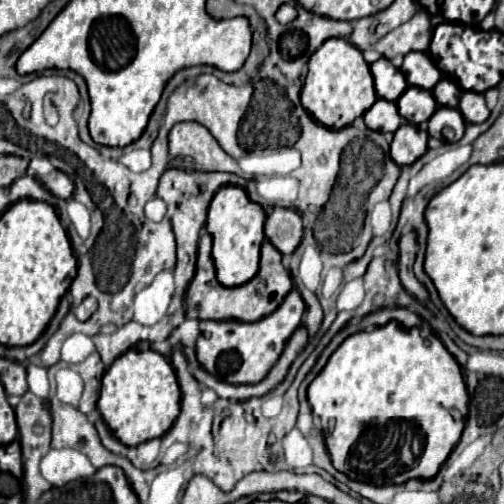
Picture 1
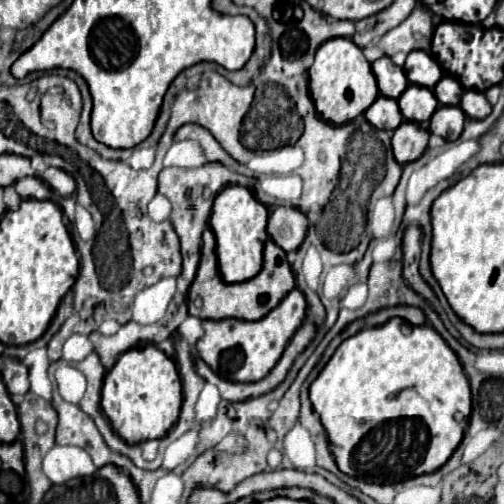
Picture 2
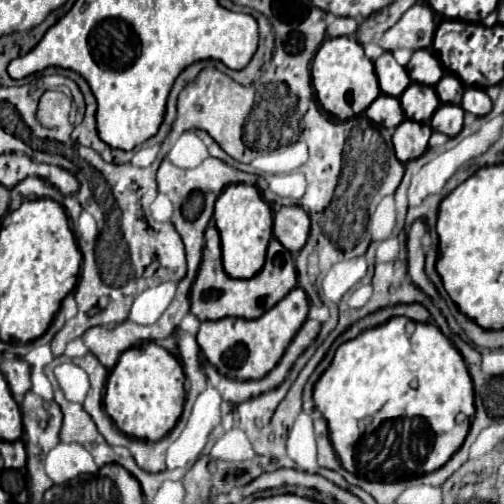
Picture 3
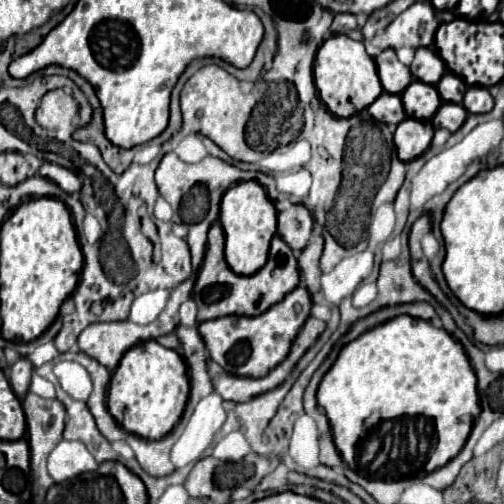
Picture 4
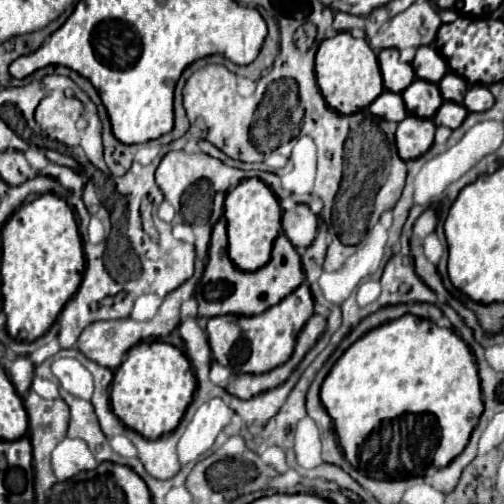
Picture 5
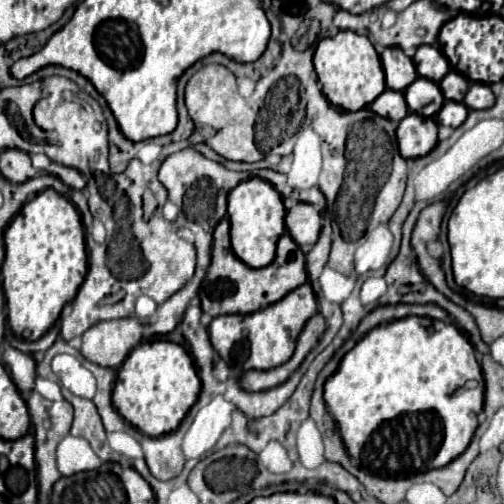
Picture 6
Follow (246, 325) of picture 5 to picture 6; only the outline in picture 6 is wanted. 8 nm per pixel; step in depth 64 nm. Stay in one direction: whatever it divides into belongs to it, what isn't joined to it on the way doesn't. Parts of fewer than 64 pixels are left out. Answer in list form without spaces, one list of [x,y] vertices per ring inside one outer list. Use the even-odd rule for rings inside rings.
[[[306,282],[304,286],[294,288],[282,300],[278,300],[276,304],[270,304],[268,308],[256,310],[252,314],[216,316],[208,326],[210,342],[216,348],[216,352],[226,360],[226,364],[240,372],[270,370],[290,360],[298,334],[302,332],[304,324],[316,310],[318,310],[318,304],[316,304],[314,290]]]

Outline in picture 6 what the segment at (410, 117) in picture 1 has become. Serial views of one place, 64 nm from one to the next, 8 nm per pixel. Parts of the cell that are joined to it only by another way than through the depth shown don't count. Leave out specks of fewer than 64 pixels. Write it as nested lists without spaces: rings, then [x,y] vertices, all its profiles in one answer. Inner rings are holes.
[[[418,76],[406,90],[404,90],[406,102],[410,112],[416,112],[420,116],[436,116],[436,112],[444,106],[444,94],[440,92],[440,86],[434,80]]]

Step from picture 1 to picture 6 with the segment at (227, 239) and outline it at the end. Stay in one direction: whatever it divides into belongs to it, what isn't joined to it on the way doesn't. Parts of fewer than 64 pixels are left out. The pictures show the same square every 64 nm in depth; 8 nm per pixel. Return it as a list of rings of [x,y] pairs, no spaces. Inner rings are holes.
[[[256,176],[246,182],[240,182],[228,194],[228,216],[230,216],[230,238],[236,256],[252,268],[268,266],[274,260],[278,238],[286,232],[284,226],[286,208],[280,192],[276,192],[276,188],[268,180]]]

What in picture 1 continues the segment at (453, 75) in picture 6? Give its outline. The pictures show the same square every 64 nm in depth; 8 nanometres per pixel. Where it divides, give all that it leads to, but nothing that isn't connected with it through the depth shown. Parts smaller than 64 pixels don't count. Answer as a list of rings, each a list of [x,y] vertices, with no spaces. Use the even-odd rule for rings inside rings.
[[[442,78],[440,84],[436,84],[436,88],[432,90],[432,94],[434,94],[434,98],[436,98],[438,104],[456,108],[456,104],[460,102],[460,96],[462,96],[462,88],[454,80]]]

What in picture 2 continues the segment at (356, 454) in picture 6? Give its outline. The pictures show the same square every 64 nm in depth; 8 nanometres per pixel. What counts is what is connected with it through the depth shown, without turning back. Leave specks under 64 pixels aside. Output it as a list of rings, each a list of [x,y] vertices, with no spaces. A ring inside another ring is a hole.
[[[392,318],[378,328],[366,328],[362,332],[358,332],[356,336],[350,336],[348,340],[344,340],[338,346],[338,350],[334,352],[334,356],[330,358],[330,362],[326,364],[326,368],[320,372],[320,376],[312,382],[310,400],[314,404],[314,410],[320,414],[322,424],[328,432],[330,450],[336,458],[338,468],[348,476],[362,478],[362,480],[374,482],[374,484],[394,484],[394,482],[402,482],[410,476],[422,476],[422,474],[430,474],[434,470],[442,468],[446,464],[446,460],[452,456],[452,452],[458,448],[458,444],[464,436],[464,428],[468,426],[470,412],[472,412],[470,382],[464,374],[464,368],[462,368],[456,352],[446,344],[446,340],[432,326],[412,326],[404,318]]]

